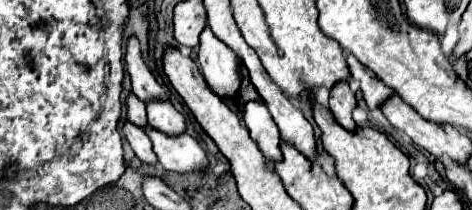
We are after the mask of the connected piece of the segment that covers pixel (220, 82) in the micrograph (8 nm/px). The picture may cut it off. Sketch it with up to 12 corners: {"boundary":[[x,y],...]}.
{"boundary":[[210,27],[200,33],[198,65],[224,99],[238,97],[238,55]]}

